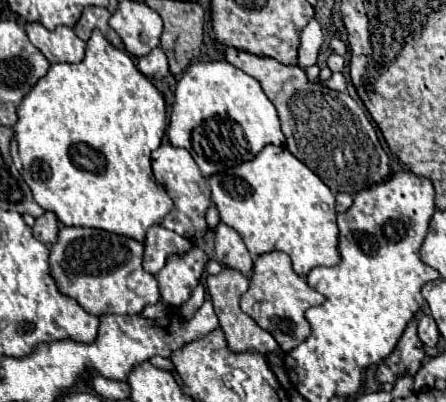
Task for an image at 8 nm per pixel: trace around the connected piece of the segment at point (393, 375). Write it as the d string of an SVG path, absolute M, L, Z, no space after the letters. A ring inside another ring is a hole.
M414 318L408 324L406 332L402 334L400 342L396 344L394 352L384 360L388 372L376 372L376 378L380 382L384 382L384 384L386 382L388 384L394 384L402 376L414 376L420 370L424 356L426 356L424 354L424 346L418 340L418 334L416 334L416 318Z

